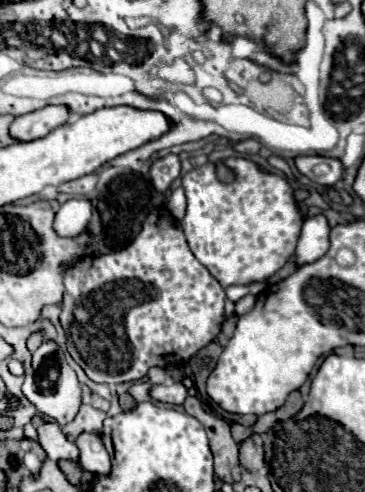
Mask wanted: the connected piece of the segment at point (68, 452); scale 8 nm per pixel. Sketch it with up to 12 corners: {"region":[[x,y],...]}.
{"region":[[34,414],[38,442],[48,458],[78,460],[76,444],[70,442],[56,422]]}

